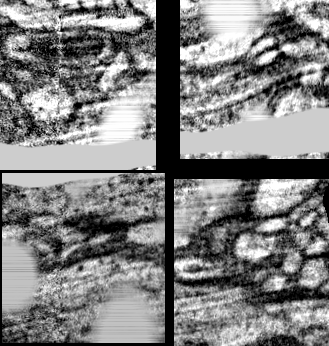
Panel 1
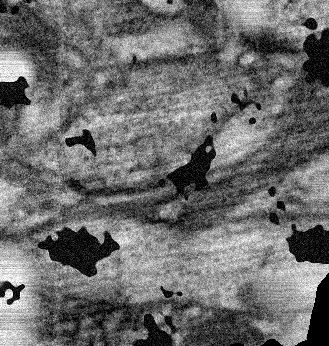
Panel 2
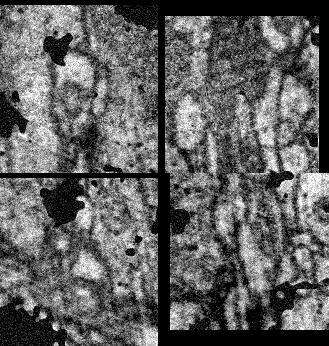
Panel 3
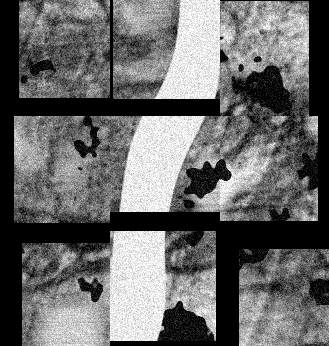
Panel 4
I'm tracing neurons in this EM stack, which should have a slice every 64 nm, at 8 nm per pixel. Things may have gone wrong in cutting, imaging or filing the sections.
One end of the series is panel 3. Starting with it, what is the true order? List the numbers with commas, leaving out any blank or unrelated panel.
3, 1, 4, 2

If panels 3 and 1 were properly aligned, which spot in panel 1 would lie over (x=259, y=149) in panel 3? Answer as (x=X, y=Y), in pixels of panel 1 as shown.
(x=80, y=30)

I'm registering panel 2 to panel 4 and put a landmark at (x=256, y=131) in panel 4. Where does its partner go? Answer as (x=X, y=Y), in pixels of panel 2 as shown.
(x=259, y=93)

